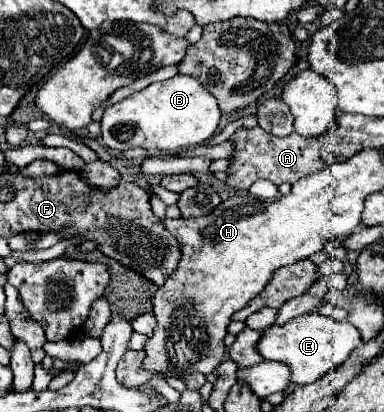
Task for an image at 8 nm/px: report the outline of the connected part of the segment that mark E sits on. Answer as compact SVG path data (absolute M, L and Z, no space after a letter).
M317 312L303 314L299 318L293 318L291 322L283 326L271 326L263 332L257 350L265 360L277 360L291 368L291 382L293 384L311 384L319 378L323 378L329 370L339 368L349 360L353 350L361 348L363 340L361 334L351 322L337 322L329 316L321 316Z

